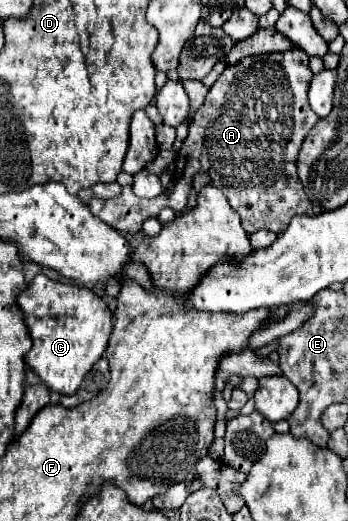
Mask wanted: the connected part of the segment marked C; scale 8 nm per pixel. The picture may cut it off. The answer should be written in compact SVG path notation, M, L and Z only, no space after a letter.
M43 273L35 275L35 279L19 295L17 301L19 301L19 307L25 315L25 323L29 327L29 333L33 337L33 347L25 357L27 365L31 365L35 369L37 377L43 383L47 383L53 391L57 391L61 395L77 393L83 377L89 373L89 369L101 359L103 351L107 349L107 341L109 341L111 329L113 329L113 315L111 315L107 303L87 287L53 281Z

